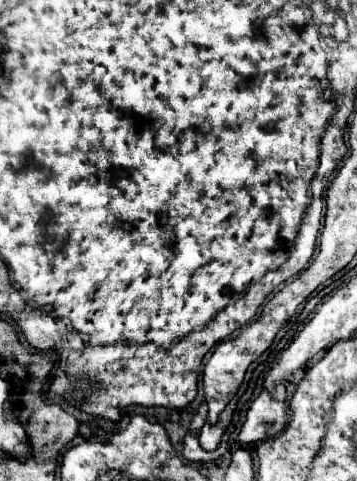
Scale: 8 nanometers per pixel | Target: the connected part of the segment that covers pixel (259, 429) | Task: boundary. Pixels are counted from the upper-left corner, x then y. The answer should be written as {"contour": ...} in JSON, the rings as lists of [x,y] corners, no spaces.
{"contour":[[[278,385],[274,395],[264,389],[248,409],[246,421],[240,429],[240,443],[250,445],[274,437],[286,427],[286,421],[286,389]]]}

